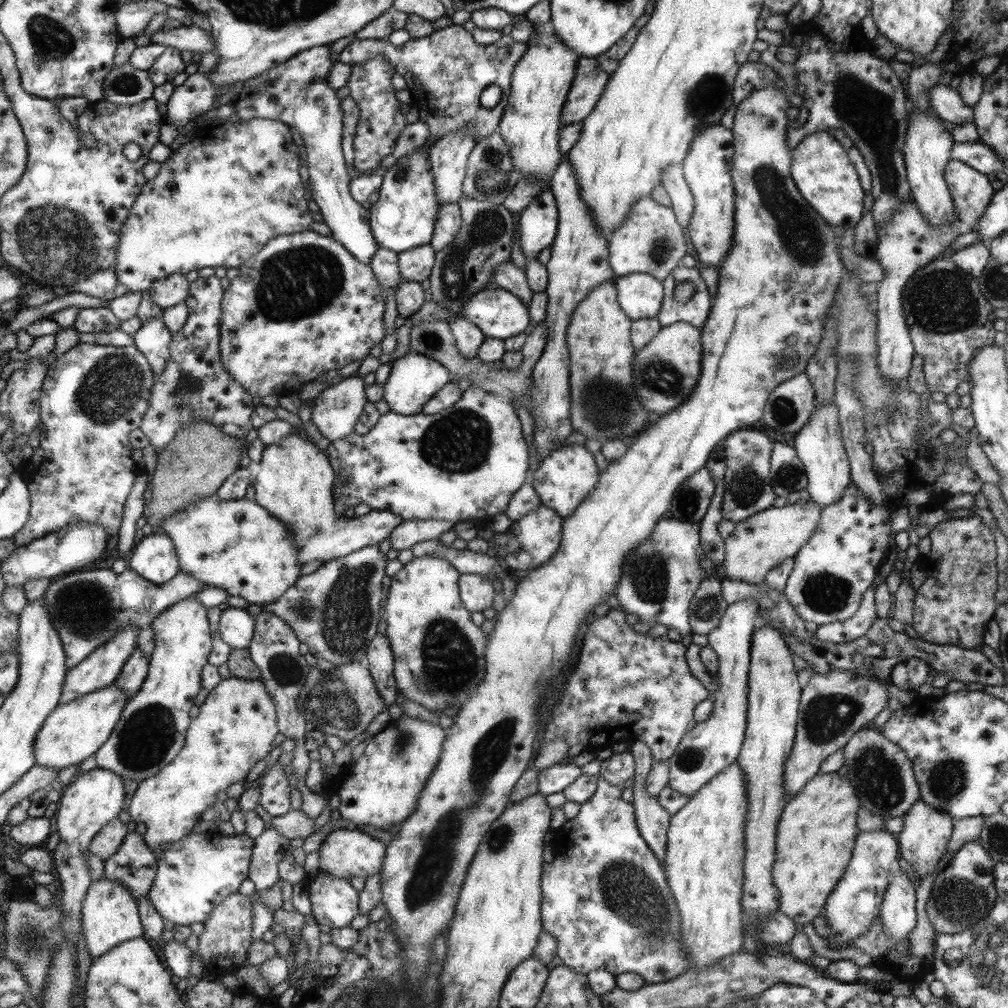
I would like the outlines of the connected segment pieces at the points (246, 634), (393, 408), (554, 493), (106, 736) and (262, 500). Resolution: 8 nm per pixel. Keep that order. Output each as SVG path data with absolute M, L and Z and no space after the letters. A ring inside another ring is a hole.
M228 607L221 612L219 632L231 650L248 648L255 634L255 618L247 609Z
M411 351L393 362L391 373L386 384L383 385L383 400L388 403L391 412L404 416L420 414L424 406L427 406L428 400L434 399L440 390L447 387L448 382L450 382L448 369L444 368L440 361Z
M572 444L544 456L540 467L533 472L530 483L535 488L543 506L551 508L564 520L575 514L580 504L595 490L598 476L601 474L598 474L594 455L588 452L584 445Z
M118 683L83 696L68 704L61 704L47 720L37 740L39 764L48 768L68 768L94 756L111 739L127 711L129 696Z
M292 434L265 448L261 470L255 482L255 501L272 516L286 524L294 536L297 560L302 565L312 560L332 561L343 558L361 548L376 545L391 536L404 519L389 510L371 510L358 517L338 518L334 512L334 471L328 458L314 446L314 441L302 434Z

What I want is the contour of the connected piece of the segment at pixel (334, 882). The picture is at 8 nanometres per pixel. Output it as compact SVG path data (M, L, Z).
M319 872L316 878L307 878L308 894L310 894L311 914L316 922L327 924L331 929L351 927L350 922L358 916L358 891L346 880L328 875L326 872Z

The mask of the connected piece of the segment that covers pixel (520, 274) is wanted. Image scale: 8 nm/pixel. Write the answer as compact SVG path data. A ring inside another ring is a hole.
M510 260L495 266L493 280L499 284L500 288L515 293L526 305L532 302L534 292L529 287L525 269L516 267Z

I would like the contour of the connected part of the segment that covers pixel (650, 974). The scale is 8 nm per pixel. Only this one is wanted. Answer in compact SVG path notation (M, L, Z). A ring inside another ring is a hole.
M599 778L596 792L581 804L578 816L567 819L561 826L560 832L555 833L554 860L548 866L544 866L543 872L544 930L556 938L559 945L559 957L564 961L564 965L580 974L587 976L593 970L604 969L614 976L635 972L642 976L648 985L670 981L687 970L687 960L685 960L685 952L682 949L682 938L684 937L682 937L680 908L676 905L675 894L672 894L671 886L668 885L666 870L663 868L662 862L639 831L638 821L635 817L635 805L624 801L621 794L620 786L614 786L605 778Z

